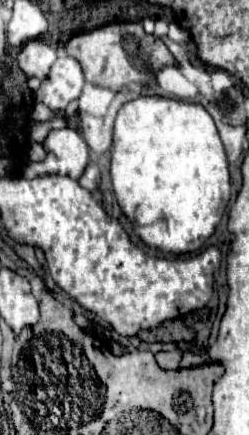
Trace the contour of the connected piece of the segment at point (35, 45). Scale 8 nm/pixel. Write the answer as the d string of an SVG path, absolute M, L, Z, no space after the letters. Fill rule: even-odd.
M30 41L30 45L24 45L18 55L20 69L28 77L38 77L40 81L48 77L54 61L56 61L56 49L52 49L42 41Z

